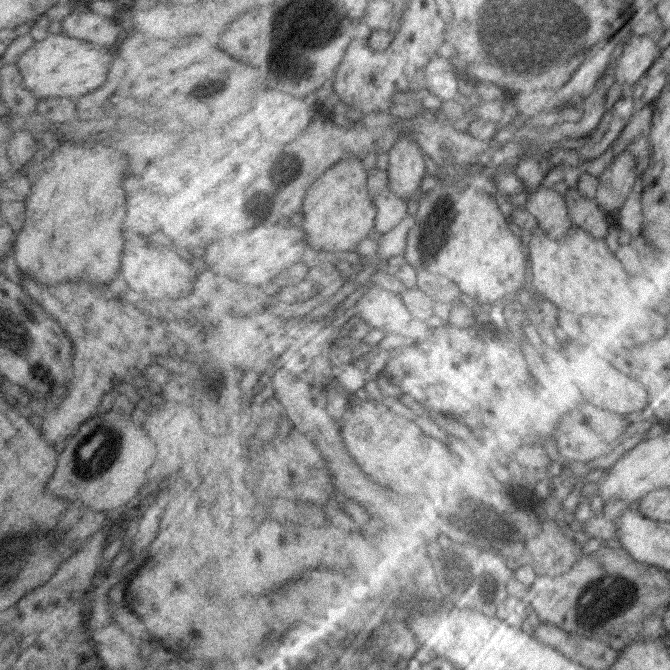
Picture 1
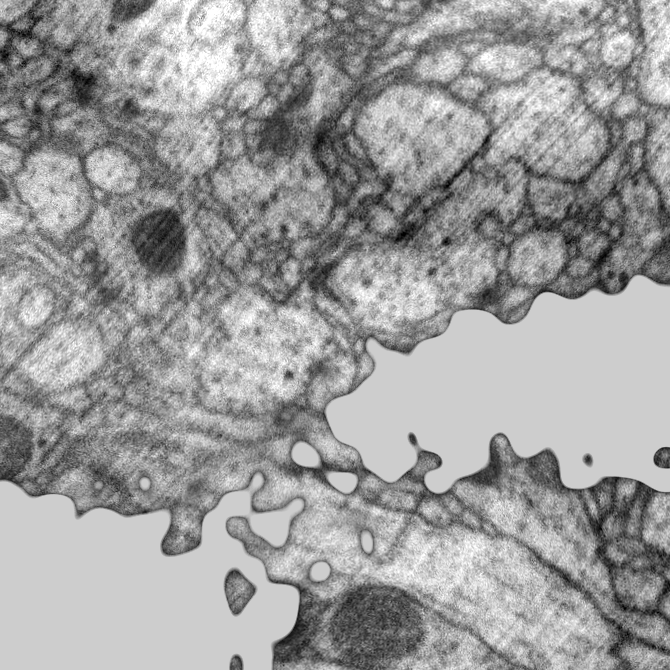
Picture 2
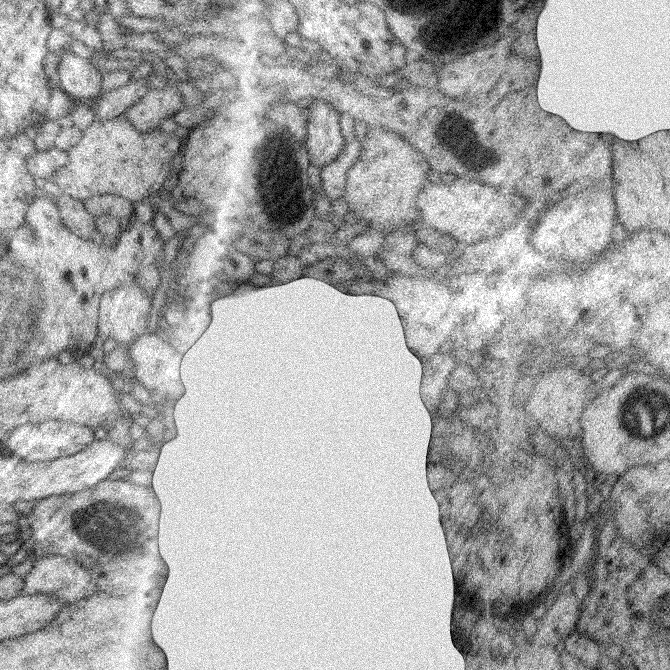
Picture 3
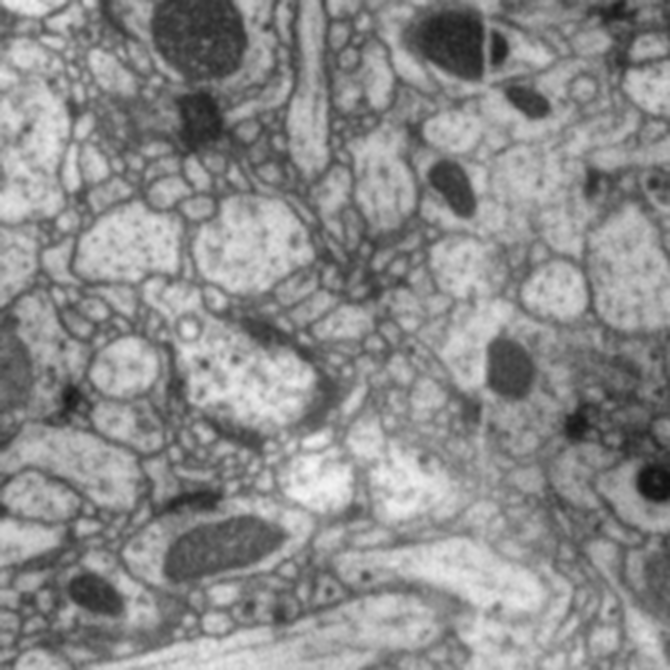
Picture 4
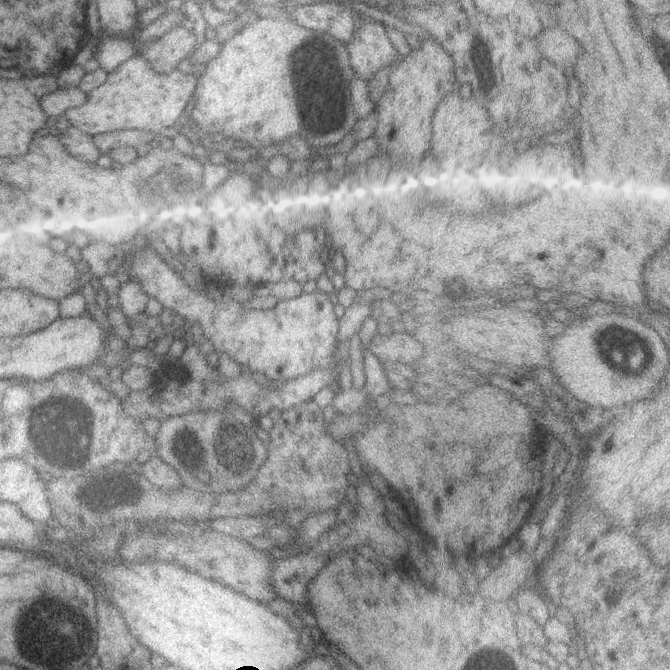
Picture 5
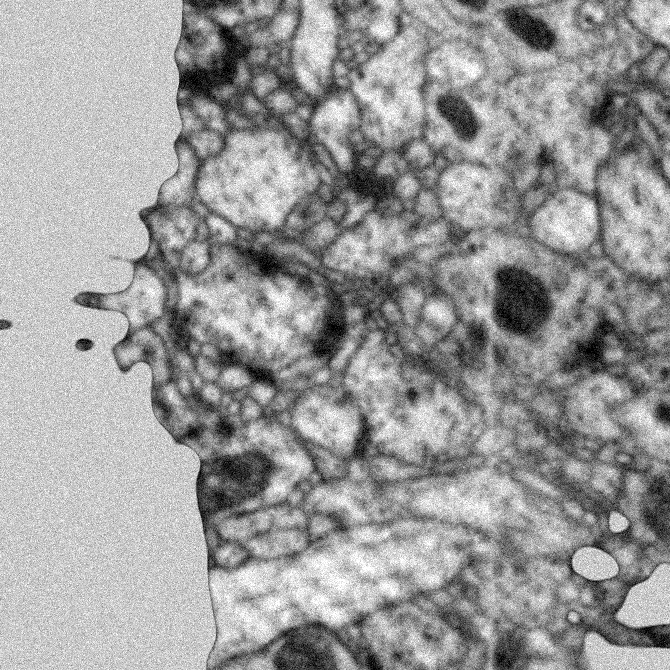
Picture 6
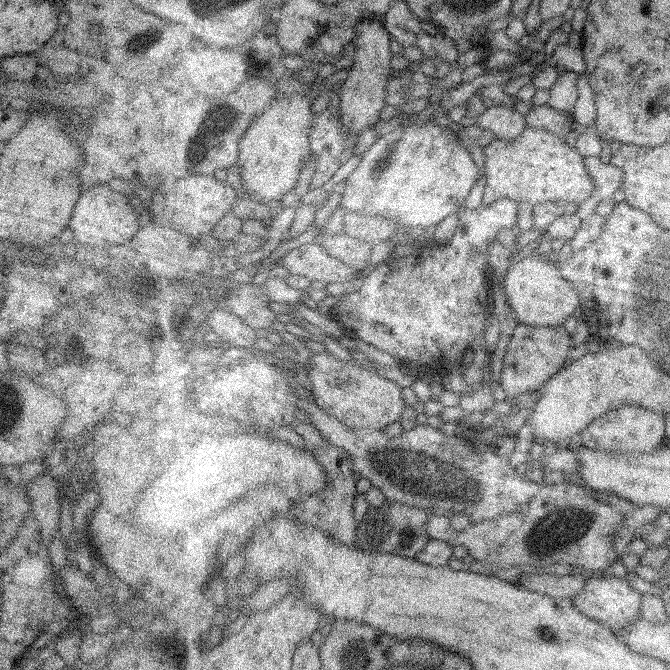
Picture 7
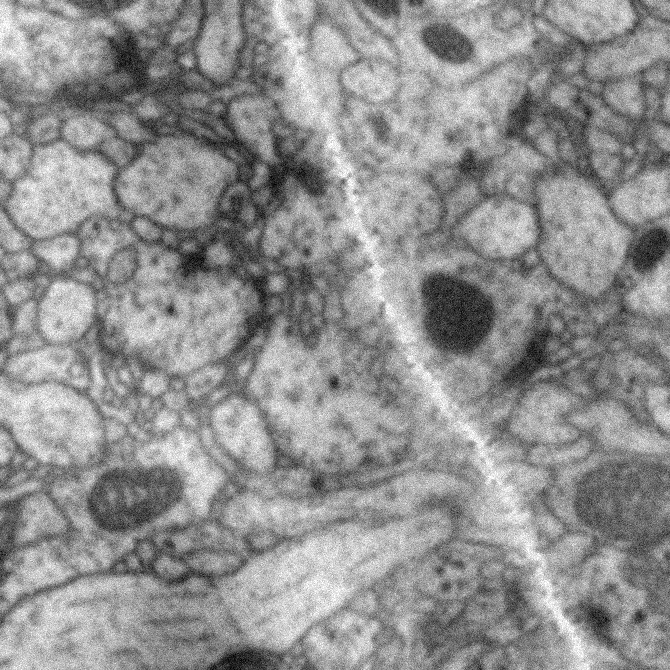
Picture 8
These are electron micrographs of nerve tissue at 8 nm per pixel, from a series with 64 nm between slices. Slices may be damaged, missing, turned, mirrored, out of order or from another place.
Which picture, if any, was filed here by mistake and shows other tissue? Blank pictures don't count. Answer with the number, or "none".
none

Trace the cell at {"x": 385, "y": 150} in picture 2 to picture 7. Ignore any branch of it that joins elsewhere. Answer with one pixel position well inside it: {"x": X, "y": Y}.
{"x": 419, "y": 172}

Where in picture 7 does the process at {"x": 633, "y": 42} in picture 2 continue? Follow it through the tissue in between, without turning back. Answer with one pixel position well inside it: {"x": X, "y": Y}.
{"x": 565, "y": 93}

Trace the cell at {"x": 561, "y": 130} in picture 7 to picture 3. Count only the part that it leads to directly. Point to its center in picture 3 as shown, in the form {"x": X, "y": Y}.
{"x": 113, "y": 103}

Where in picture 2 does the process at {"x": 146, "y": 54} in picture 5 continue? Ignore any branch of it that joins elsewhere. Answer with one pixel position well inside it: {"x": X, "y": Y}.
{"x": 508, "y": 61}

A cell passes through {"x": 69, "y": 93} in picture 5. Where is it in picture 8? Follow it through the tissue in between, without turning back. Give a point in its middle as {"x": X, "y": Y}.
{"x": 8, "y": 237}

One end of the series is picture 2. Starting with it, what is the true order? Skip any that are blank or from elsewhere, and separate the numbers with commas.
2, 8, 6, 4, 7, 1, 3, 5

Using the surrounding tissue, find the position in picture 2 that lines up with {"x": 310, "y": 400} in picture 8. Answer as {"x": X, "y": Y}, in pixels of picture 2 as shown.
{"x": 276, "y": 348}

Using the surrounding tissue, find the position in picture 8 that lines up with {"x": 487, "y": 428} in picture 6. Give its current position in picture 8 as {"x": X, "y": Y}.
{"x": 416, "y": 429}

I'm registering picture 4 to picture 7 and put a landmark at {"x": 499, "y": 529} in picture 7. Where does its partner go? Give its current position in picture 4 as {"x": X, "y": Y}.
{"x": 155, "y": 597}

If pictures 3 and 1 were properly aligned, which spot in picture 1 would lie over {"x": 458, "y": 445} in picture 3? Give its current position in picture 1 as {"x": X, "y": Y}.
{"x": 283, "y": 477}

